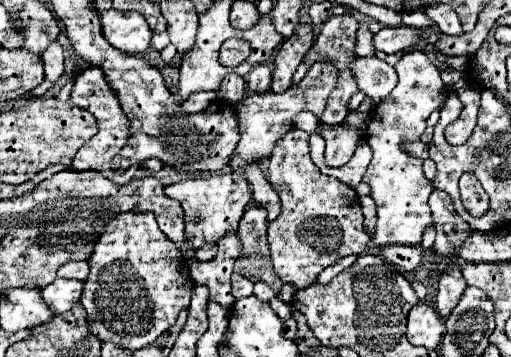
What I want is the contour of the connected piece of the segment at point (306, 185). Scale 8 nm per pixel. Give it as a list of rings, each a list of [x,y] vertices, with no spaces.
[[[293,129],[279,139],[267,165],[267,179],[281,197],[281,213],[269,223],[267,241],[273,269],[283,283],[305,289],[325,267],[347,255],[361,255],[367,251],[369,239],[355,191],[317,169],[309,157],[309,135],[305,131]]]

